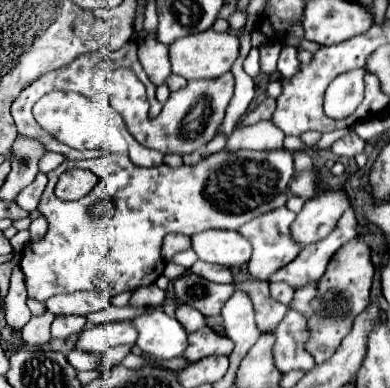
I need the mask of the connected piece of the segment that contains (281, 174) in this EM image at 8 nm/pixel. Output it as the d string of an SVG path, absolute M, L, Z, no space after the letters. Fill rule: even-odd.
M286 148L276 150L220 150L216 154L204 156L200 162L188 166L182 164L172 168L168 164L160 164L156 168L140 168L130 162L126 154L106 154L94 160L78 160L70 162L64 160L56 170L48 174L48 186L40 200L40 214L48 218L48 234L38 240L30 242L24 248L20 268L26 276L28 296L40 302L48 300L56 294L72 293L78 290L94 290L94 292L110 292L112 296L124 290L136 290L140 286L148 286L156 282L162 274L165 261L161 258L162 240L170 232L178 232L184 236L192 236L210 228L224 228L224 230L238 230L242 224L250 222L256 216L262 216L274 208L280 208L288 200L288 182L294 176L292 152ZM70 168L86 168L98 176L96 186L88 196L76 202L66 202L56 198L54 186ZM112 198L114 202L114 216L94 218L92 206L98 200Z

